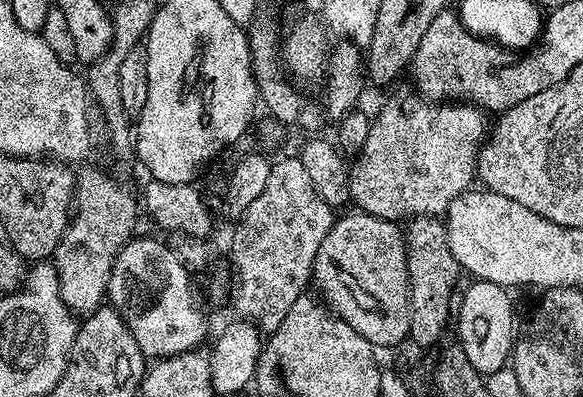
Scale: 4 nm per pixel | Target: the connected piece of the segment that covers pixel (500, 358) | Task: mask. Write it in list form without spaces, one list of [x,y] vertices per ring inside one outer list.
[[[478,279],[470,282],[470,287],[460,296],[462,308],[455,317],[455,327],[457,323],[457,335],[461,347],[467,353],[467,361],[471,361],[471,365],[483,377],[490,377],[501,366],[510,362],[513,353],[513,340],[515,338],[515,323],[513,327],[513,299],[506,288],[495,285],[491,281],[483,281]]]

